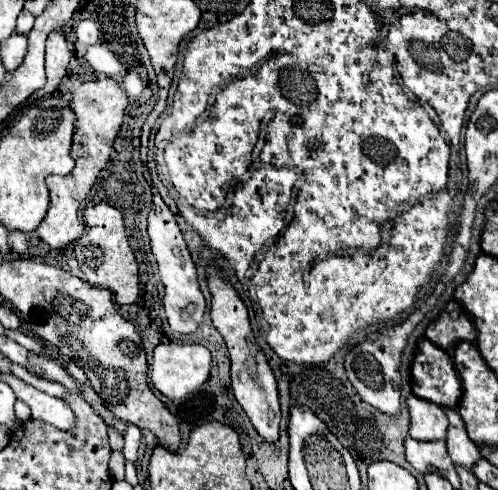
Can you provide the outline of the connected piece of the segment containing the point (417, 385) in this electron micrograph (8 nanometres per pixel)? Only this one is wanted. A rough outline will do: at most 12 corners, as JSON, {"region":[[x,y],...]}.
{"region":[[426,338],[412,362],[412,392],[456,408],[462,384],[450,354]]}

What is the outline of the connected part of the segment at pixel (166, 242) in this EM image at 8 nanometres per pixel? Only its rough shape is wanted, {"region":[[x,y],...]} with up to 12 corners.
{"region":[[154,198],[148,236],[174,332],[198,330],[206,302],[174,214]]}

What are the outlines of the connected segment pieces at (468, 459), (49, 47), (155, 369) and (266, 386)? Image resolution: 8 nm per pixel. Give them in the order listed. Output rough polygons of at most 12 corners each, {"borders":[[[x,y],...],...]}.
{"borders":[[[444,410],[450,420],[448,454],[456,466],[472,472],[482,458],[468,438],[458,410]],[[62,30],[46,40],[44,88],[32,94],[42,98],[56,90],[66,74],[72,52]],[[158,344],[150,380],[168,398],[196,392],[212,354],[200,344]],[[210,270],[212,322],[232,392],[266,442],[280,440],[278,384],[248,310]]]}

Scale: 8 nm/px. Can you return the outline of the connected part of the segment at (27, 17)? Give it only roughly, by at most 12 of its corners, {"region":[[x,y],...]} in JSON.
{"region":[[28,10],[18,16],[16,32],[28,34],[34,26],[34,16]]}

